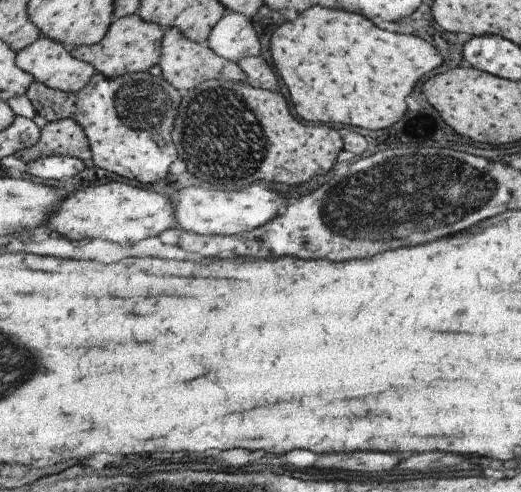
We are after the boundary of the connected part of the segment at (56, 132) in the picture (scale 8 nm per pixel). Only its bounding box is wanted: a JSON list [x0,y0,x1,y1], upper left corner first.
[16,118,93,165]

